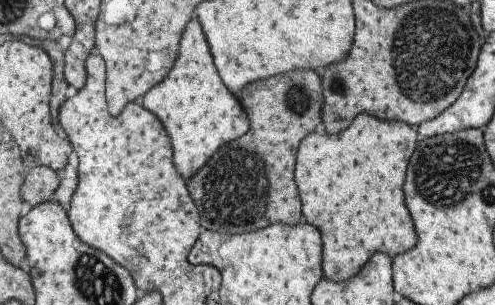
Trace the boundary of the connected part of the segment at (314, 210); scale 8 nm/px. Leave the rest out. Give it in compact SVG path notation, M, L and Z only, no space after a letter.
M359 113L353 123L337 135L339 139L325 139L325 133L309 133L301 139L295 159L295 185L301 197L303 219L321 233L323 241L323 277L341 281L353 277L373 251L383 251L389 257L407 251L415 245L415 231L409 211L403 203L403 177L411 151L415 149L417 133L405 123L377 121L367 113Z

